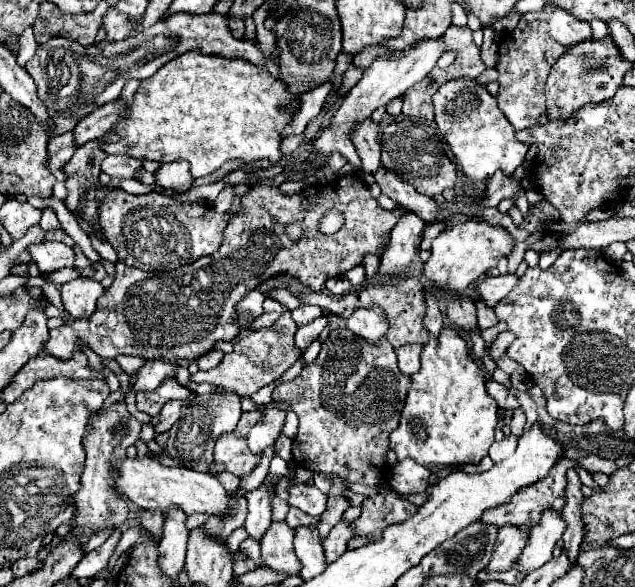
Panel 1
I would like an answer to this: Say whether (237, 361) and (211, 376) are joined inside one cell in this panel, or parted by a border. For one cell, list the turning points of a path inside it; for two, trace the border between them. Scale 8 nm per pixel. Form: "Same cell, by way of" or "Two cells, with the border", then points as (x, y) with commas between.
Same cell, by way of (225, 372)

